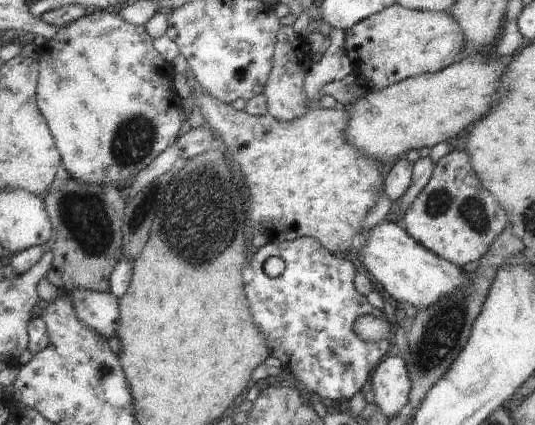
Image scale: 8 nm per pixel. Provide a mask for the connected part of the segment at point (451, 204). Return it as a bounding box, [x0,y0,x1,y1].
[401,149,508,267]

